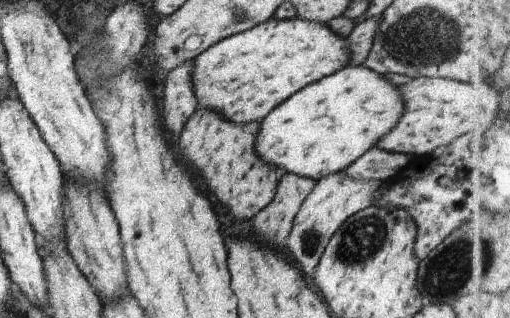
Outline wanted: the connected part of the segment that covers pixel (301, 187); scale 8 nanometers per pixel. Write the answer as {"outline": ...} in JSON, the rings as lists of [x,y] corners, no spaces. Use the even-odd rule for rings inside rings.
{"outline":[[[285,172],[279,178],[276,196],[254,218],[254,230],[275,249],[283,251],[293,220],[304,198],[312,192],[315,180]]]}

